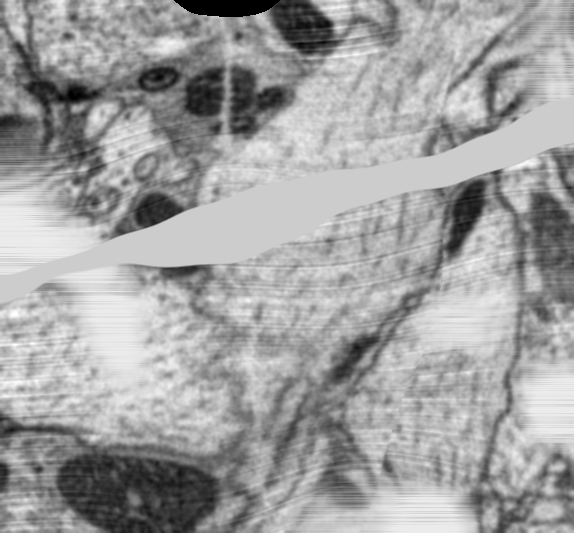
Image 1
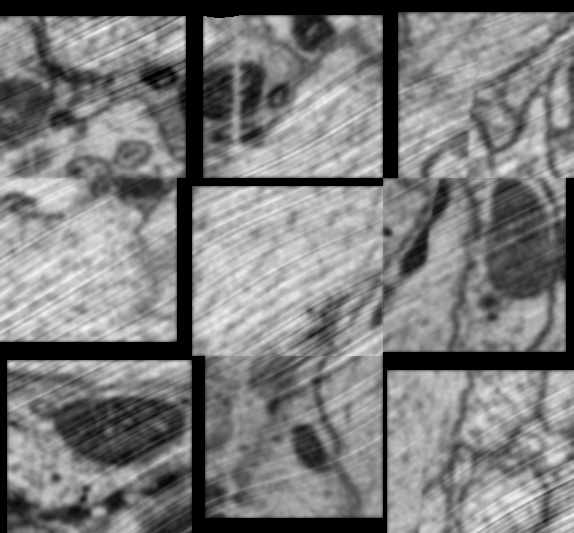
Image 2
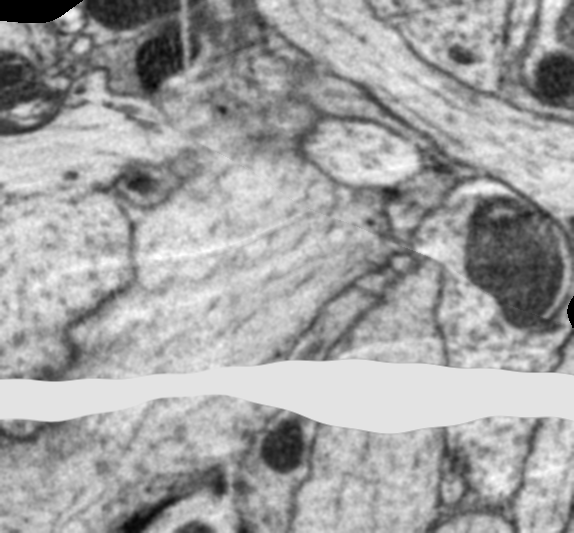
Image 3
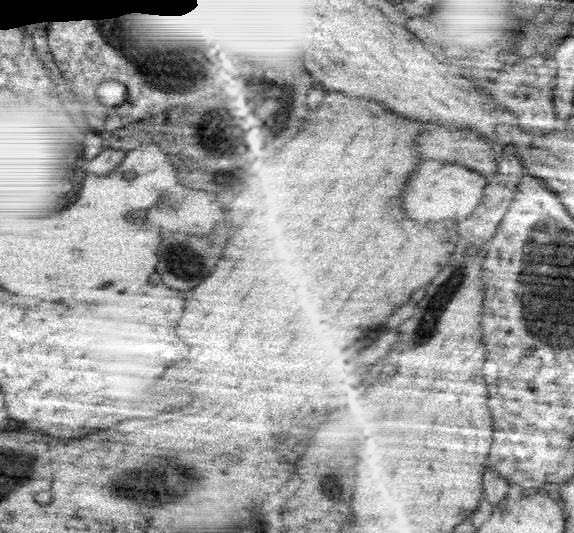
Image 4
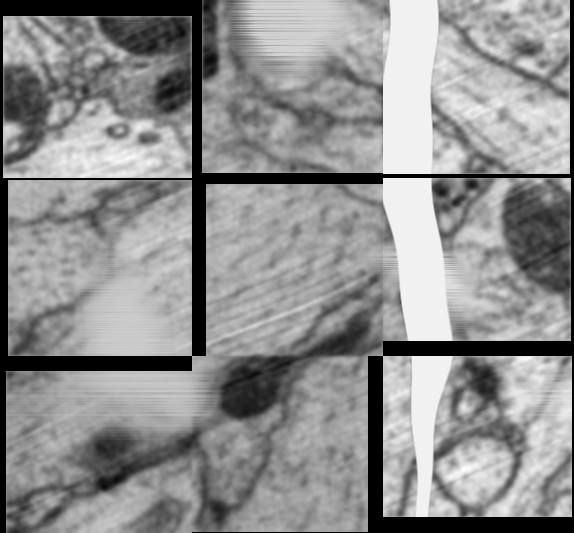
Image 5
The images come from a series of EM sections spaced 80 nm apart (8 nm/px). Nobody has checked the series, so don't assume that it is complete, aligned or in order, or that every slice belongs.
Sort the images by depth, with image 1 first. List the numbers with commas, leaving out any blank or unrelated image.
1, 2, 4, 3, 5

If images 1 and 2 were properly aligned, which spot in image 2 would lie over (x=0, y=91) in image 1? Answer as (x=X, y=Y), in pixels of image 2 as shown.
(x=3, y=65)

